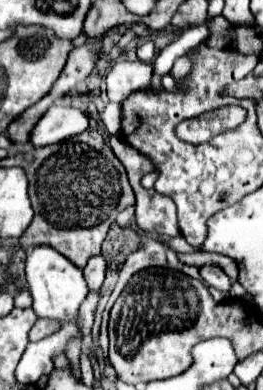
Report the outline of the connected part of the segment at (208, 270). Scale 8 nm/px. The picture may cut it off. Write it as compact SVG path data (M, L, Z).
M203 266L201 268L201 278L205 280L205 284L209 284L209 286L221 290L221 292L229 292L229 288L231 288L229 276L217 266Z

